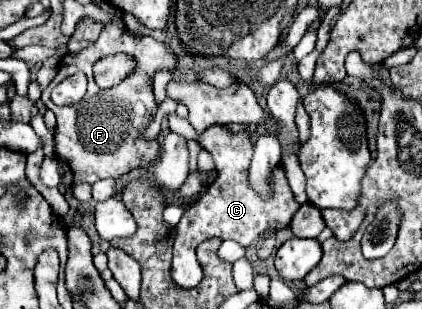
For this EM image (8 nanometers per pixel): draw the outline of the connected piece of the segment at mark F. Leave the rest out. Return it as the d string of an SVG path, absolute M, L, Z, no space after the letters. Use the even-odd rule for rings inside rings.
M104 25L100 39L92 43L90 47L70 53L70 61L66 64L66 55L60 59L58 73L49 84L49 89L42 92L44 105L54 111L56 115L56 133L54 133L54 143L56 143L56 157L60 157L64 163L64 177L62 185L66 189L76 187L78 183L94 183L98 179L118 179L132 169L146 167L150 165L158 153L160 153L160 143L156 139L146 139L144 131L152 123L156 115L156 103L154 103L154 93L150 87L150 77L158 69L166 69L174 73L176 69L176 57L168 51L168 47L152 37L140 37L136 39L128 29L120 25ZM116 53L126 53L136 61L134 71L120 81L118 85L110 89L100 89L93 79L94 63L102 57L116 55ZM82 71L88 75L88 91L82 99L82 103L76 105L66 105L58 107L51 100L50 88L56 86L64 77Z

